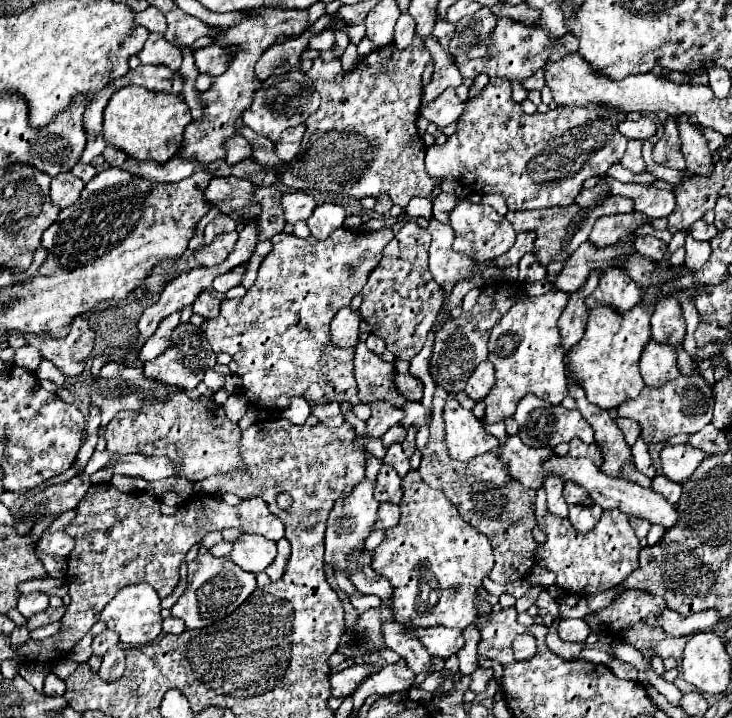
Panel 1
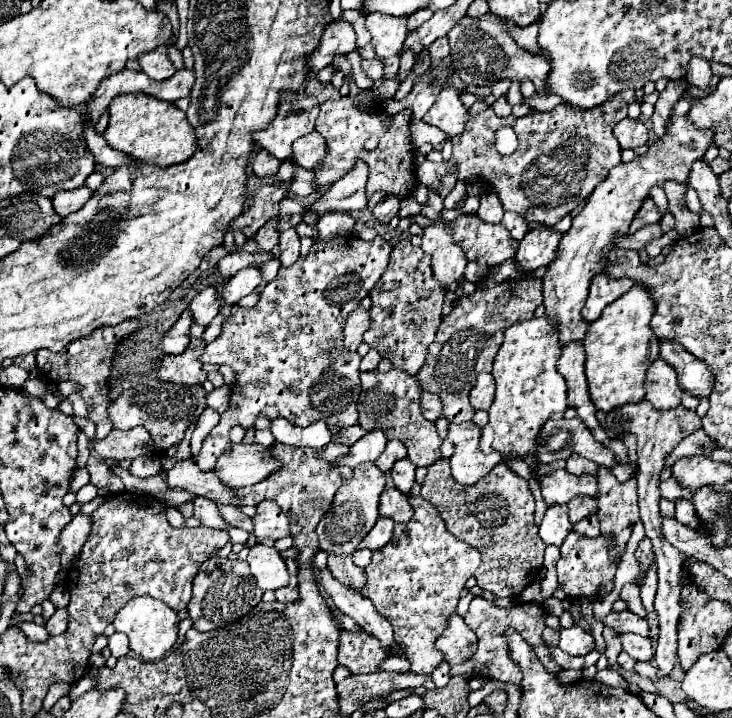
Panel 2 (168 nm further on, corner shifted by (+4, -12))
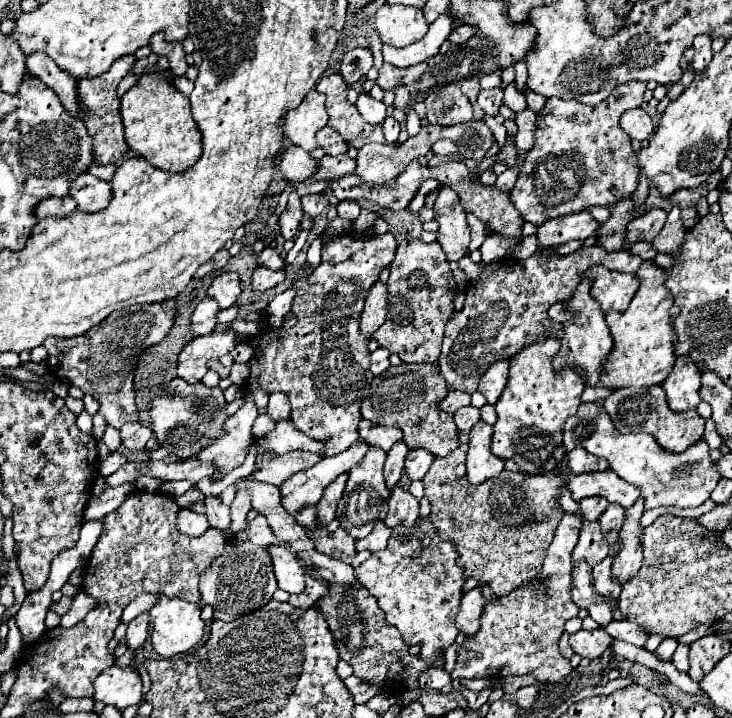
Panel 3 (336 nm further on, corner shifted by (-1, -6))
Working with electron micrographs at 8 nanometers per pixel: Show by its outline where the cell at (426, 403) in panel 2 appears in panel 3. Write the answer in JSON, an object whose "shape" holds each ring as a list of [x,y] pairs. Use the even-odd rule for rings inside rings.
{"shape":[[[450,390],[448,396],[444,398],[444,402],[440,404],[440,408],[446,410],[446,412],[452,412],[452,414],[454,414],[456,408],[464,408],[464,406],[468,406],[468,404],[470,404],[470,396],[468,396],[468,394],[464,394],[464,392],[456,392],[456,390]]]}

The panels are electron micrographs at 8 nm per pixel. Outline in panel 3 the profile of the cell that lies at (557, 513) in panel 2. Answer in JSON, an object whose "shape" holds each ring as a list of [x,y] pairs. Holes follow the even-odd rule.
{"shape":[[[564,514],[556,536],[546,552],[546,558],[542,562],[540,574],[536,574],[536,580],[540,582],[532,592],[530,580],[522,582],[510,596],[492,600],[486,604],[484,614],[482,614],[482,626],[474,636],[468,636],[464,644],[458,650],[458,660],[452,670],[452,680],[464,680],[464,678],[508,678],[508,676],[522,676],[522,674],[532,674],[540,682],[550,682],[550,684],[562,684],[566,678],[572,674],[570,662],[560,654],[558,650],[558,640],[564,632],[564,622],[578,616],[578,606],[570,598],[570,584],[572,584],[572,550],[576,546],[576,538],[580,534],[580,520],[574,514]]]}

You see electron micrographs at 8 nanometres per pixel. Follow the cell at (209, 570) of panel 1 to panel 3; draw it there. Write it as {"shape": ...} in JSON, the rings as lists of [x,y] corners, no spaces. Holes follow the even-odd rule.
{"shape":[[[252,542],[228,544],[224,554],[216,558],[210,568],[200,576],[200,594],[202,602],[214,608],[214,618],[230,622],[272,600],[278,584],[272,574],[272,558],[266,546],[256,546]]]}

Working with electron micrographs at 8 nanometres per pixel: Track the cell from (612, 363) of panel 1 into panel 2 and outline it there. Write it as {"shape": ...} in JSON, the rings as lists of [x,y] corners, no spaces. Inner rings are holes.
{"shape":[[[635,284],[627,294],[607,306],[599,320],[589,324],[585,346],[585,376],[589,382],[589,396],[597,410],[611,412],[623,404],[635,404],[645,398],[643,382],[647,366],[659,358],[659,338],[651,332],[651,318],[655,306],[649,292]]]}

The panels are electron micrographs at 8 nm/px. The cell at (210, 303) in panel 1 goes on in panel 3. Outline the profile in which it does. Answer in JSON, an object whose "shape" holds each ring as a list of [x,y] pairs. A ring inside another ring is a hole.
{"shape":[[[224,272],[216,276],[208,288],[208,296],[214,298],[220,304],[220,308],[232,306],[240,294],[242,294],[242,284],[236,272]]]}

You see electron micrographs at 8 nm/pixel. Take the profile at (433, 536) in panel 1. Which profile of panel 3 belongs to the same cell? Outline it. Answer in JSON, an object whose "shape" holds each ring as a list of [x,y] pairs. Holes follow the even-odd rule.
{"shape":[[[420,518],[414,528],[396,526],[386,550],[374,552],[360,568],[356,578],[378,600],[386,620],[396,626],[406,644],[420,644],[420,658],[432,660],[456,640],[456,614],[462,598],[462,568],[456,564],[458,552],[452,542],[442,540],[432,522]]]}

